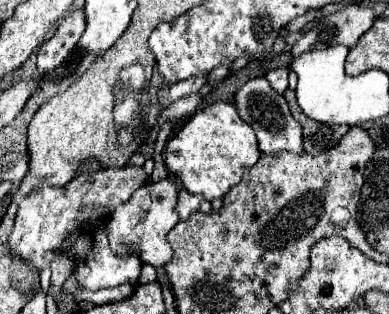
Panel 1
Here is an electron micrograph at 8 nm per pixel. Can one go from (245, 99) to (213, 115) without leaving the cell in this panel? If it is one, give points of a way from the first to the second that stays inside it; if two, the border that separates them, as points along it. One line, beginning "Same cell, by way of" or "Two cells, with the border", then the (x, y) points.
Two cells, with the border (234, 102), (236, 108), (238, 109), (240, 118), (248, 122), (248, 124), (250, 124), (250, 126), (252, 126), (252, 128), (254, 129), (261, 153)

